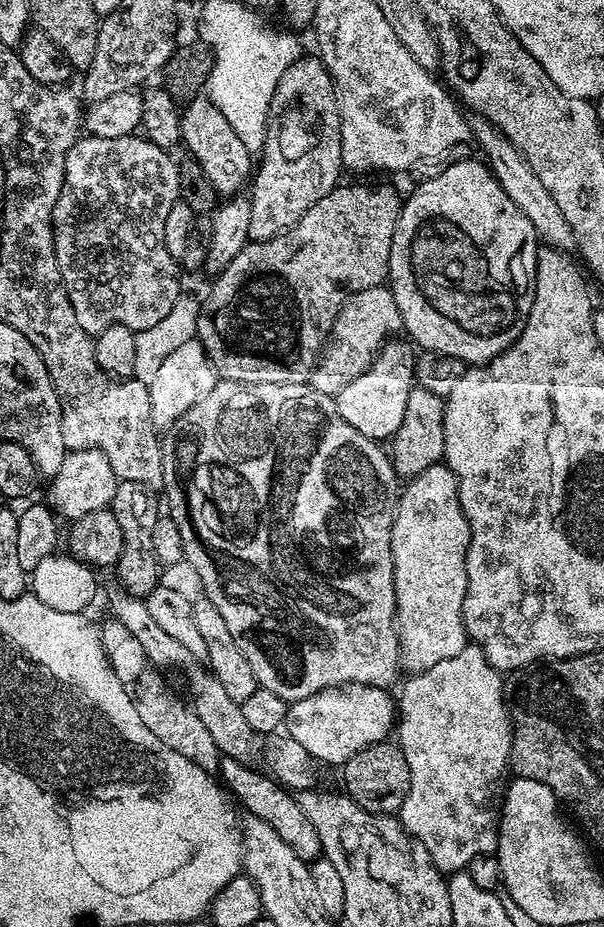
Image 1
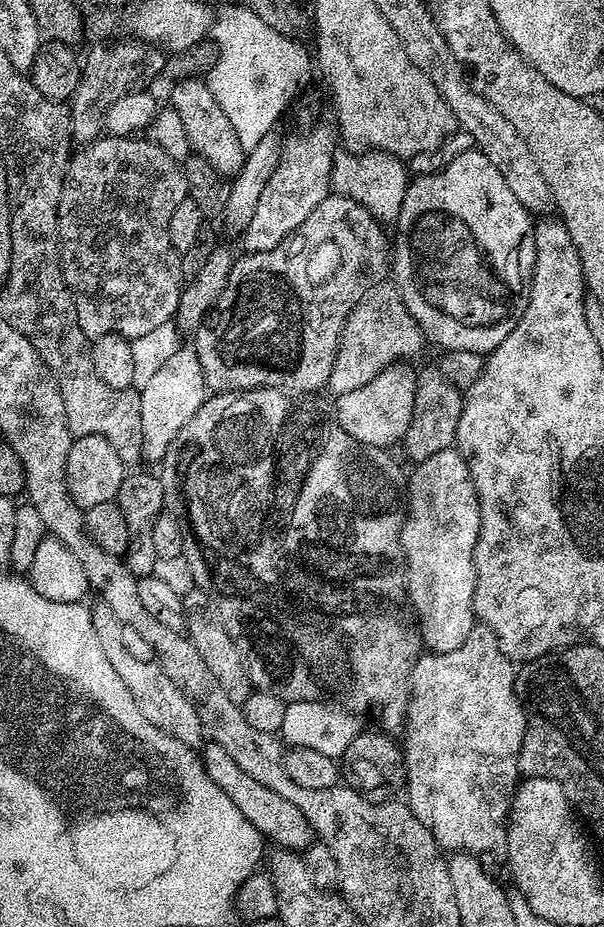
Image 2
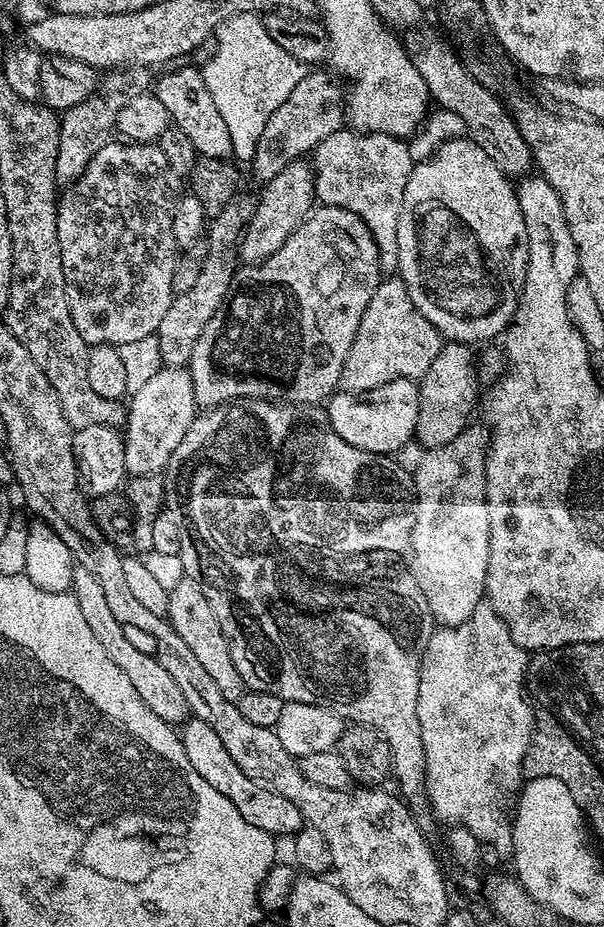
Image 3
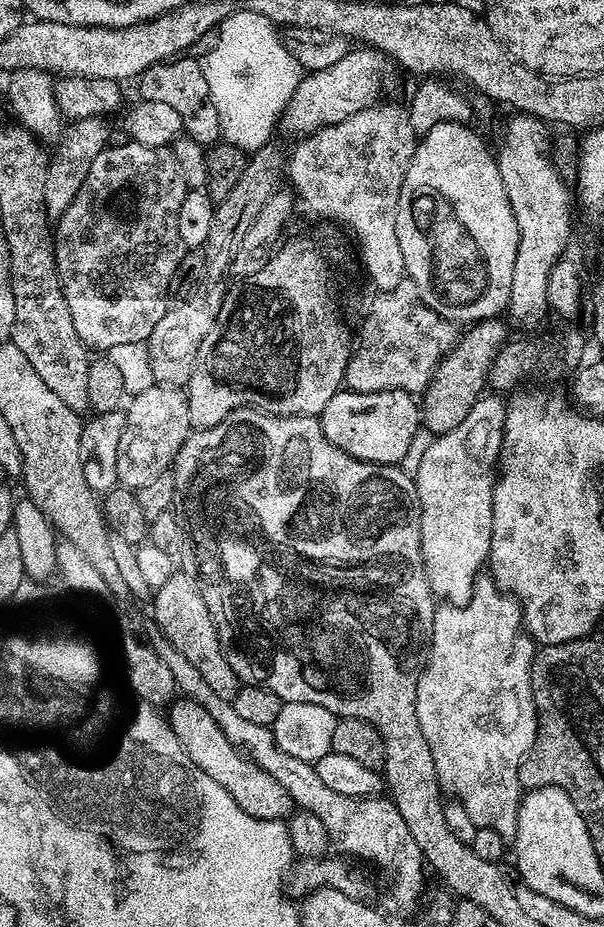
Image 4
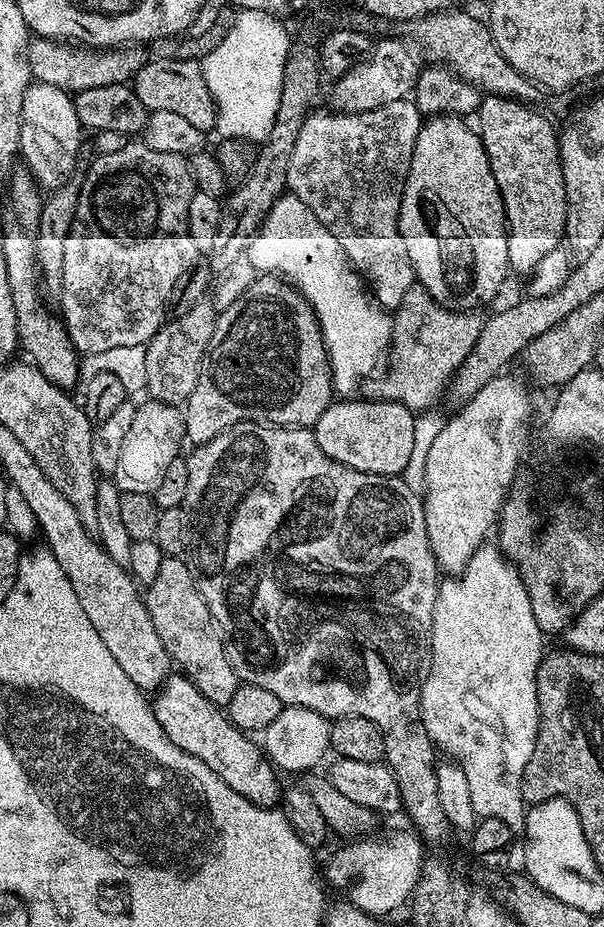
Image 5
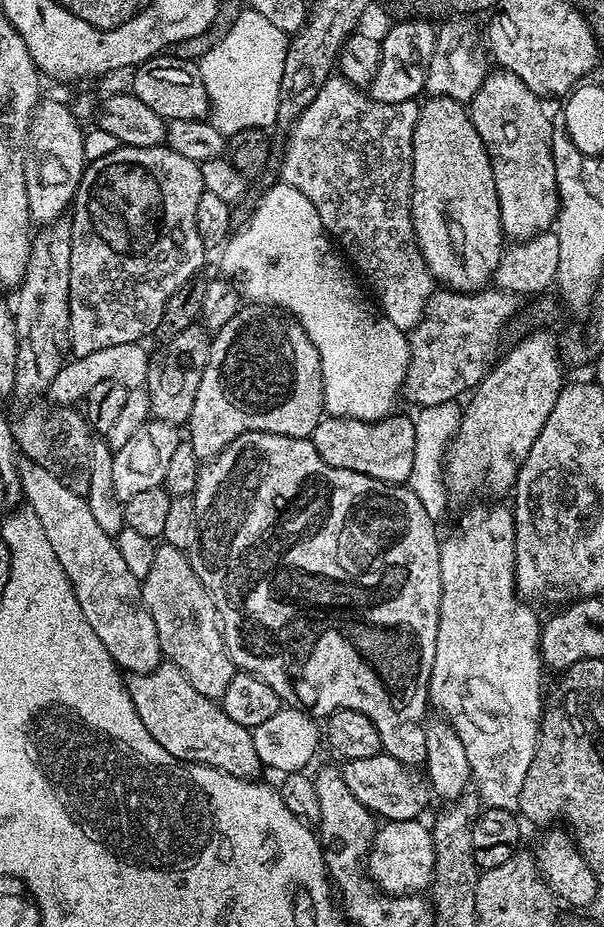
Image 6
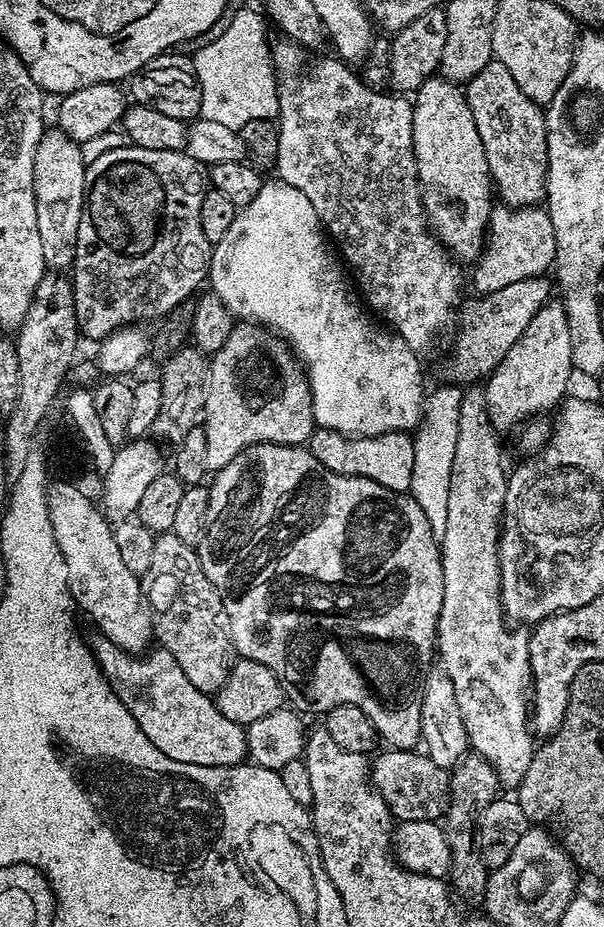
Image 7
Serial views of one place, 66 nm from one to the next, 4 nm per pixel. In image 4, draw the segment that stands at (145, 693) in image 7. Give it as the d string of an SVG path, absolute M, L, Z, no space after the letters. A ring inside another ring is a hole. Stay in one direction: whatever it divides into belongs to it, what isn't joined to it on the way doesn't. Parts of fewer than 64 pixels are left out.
M180 698L167 709L166 719L197 768L210 774L210 778L214 778L214 782L218 782L218 786L222 786L222 790L226 790L226 794L230 794L230 798L234 798L234 802L238 802L238 806L242 806L246 814L263 820L283 821L287 821L292 815L294 805L290 794L286 794L286 789L274 778L270 778L266 770L262 770L239 748L232 745L230 738L223 734L222 726L214 722L206 706L196 700Z

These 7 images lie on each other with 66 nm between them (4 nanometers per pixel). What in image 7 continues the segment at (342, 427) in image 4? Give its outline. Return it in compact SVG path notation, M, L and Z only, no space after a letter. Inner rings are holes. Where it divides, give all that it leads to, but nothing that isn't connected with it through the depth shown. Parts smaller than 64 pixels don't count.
M317 427L312 433L310 450L326 470L361 476L395 492L408 492L414 478L414 439L407 432L387 432L377 436L344 436L329 428Z

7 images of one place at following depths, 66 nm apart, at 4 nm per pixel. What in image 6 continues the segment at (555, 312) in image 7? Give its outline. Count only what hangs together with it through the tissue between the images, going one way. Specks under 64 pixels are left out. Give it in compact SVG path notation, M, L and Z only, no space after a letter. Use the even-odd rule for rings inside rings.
M548 330L529 331L527 336L516 343L518 344L505 356L503 353L489 367L484 379L471 393L472 401L463 405L456 437L448 443L448 455L444 457L444 482L453 497L474 495L483 486L487 476L490 491L513 491L522 462L526 462L530 446L534 446L534 438L542 434L542 426L546 426L546 418L550 418L550 410L554 410L554 402L558 402L558 394L566 383L564 372L560 369L562 352L558 347L558 340Z

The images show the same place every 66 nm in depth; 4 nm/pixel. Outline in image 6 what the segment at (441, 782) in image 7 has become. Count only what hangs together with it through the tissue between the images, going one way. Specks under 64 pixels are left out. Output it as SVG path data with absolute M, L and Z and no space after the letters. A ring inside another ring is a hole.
M383 754L374 758L358 758L347 761L342 768L346 786L362 806L366 806L377 817L389 820L415 820L423 817L424 807L430 797L430 785L419 771L398 762L398 758Z

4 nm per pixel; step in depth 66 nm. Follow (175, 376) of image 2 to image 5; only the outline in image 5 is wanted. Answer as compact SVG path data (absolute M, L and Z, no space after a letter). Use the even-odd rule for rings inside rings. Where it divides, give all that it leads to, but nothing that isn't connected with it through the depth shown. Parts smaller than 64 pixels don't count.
M153 399L140 404L131 422L130 432L122 438L121 453L112 473L113 483L121 493L153 493L157 482L161 480L174 458L181 455L185 434L184 412L173 404L166 404Z

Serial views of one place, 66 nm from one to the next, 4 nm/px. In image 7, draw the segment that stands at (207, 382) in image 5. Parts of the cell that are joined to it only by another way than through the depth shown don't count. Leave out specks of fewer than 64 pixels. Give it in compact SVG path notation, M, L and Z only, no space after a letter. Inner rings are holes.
M240 322L232 327L229 337L223 343L222 348L217 350L211 357L208 366L208 386L204 390L204 410L202 413L202 427L206 434L206 469L209 473L221 472L242 450L246 450L255 444L294 444L304 446L311 441L312 433L317 427L312 409L312 395L308 389L308 378L303 367L298 366L298 360L290 351L289 345L277 338L273 333L265 330L261 325L251 322Z

